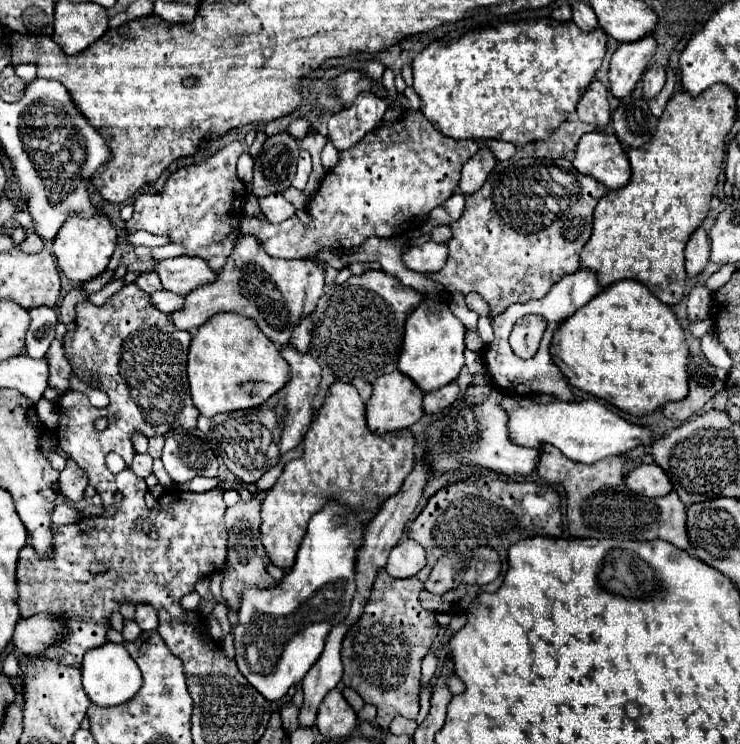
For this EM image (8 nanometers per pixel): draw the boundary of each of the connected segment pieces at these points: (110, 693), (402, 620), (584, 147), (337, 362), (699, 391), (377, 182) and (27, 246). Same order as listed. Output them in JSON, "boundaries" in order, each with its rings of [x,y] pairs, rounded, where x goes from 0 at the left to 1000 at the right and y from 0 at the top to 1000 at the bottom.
{"boundaries":[[[[147,863],[139,871],[128,871],[128,874],[118,876],[118,882],[112,887],[109,906],[112,906],[112,925],[115,925],[118,935],[120,935],[120,941],[126,946],[131,946],[131,949],[169,946],[191,925],[191,903],[188,903],[185,892],[180,890],[180,884],[174,882],[174,876],[169,874],[166,866]]],[[[518,763],[509,769],[488,831],[469,847],[461,876],[469,890],[469,922],[482,927],[496,946],[509,952],[509,976],[526,978],[534,962],[561,968],[566,960],[569,887],[577,882],[591,855],[588,825],[572,820],[566,796],[572,782],[561,774],[547,780],[528,777]]],[[[796,177],[788,180],[777,199],[774,223],[793,237],[801,237],[820,253],[839,253],[853,239],[853,226],[845,199],[831,180]]],[[[493,363],[464,382],[442,384],[423,419],[420,473],[434,492],[445,492],[464,513],[474,513],[477,508],[504,513],[536,495],[547,427],[566,406],[569,395],[564,390],[542,382],[539,374],[518,363]]],[[[931,478],[931,530],[918,540],[901,540],[896,556],[907,565],[926,567],[931,559],[945,554],[972,524],[977,513],[966,505],[966,492],[953,484],[953,478]]],[[[539,124],[536,132],[526,140],[528,145],[542,145],[542,159],[528,164],[515,164],[507,175],[496,177],[482,194],[477,194],[472,202],[458,204],[458,218],[455,223],[439,234],[439,242],[434,245],[434,253],[428,263],[423,263],[418,274],[418,290],[423,293],[423,304],[407,306],[409,320],[393,320],[393,304],[380,301],[366,301],[361,296],[350,293],[336,293],[328,290],[326,309],[331,315],[342,315],[353,323],[355,333],[361,341],[374,344],[374,347],[418,347],[426,333],[445,331],[458,336],[461,333],[477,333],[491,328],[499,317],[509,320],[528,320],[536,312],[547,312],[558,298],[569,298],[582,280],[599,274],[612,258],[615,250],[623,242],[623,226],[628,215],[634,215],[645,202],[647,191],[645,188],[612,188],[591,177],[580,161],[566,151],[553,145],[553,134]]],[[[34,308],[34,312],[35,320],[26,333],[34,336],[34,339],[50,339],[50,336],[55,336],[58,333],[58,323],[53,323],[53,317],[43,309]]]]}

